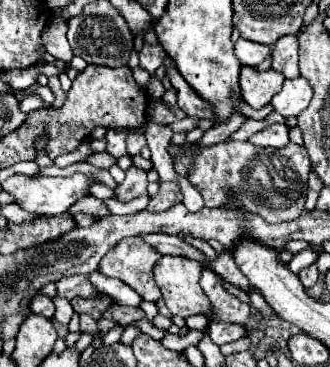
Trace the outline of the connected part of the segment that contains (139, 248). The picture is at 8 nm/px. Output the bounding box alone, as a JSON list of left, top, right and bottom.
[99,237,155,301]

